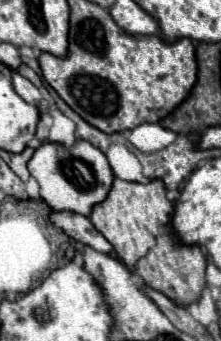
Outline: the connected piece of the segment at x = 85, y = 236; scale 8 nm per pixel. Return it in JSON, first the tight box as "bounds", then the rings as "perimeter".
{"bounds":[50,212,118,258],"perimeter":[[[52,212],[50,220],[56,226],[60,226],[68,236],[72,236],[76,242],[82,242],[102,254],[110,254],[110,256],[118,258],[112,244],[92,226],[88,216],[82,216],[76,212]]]}

